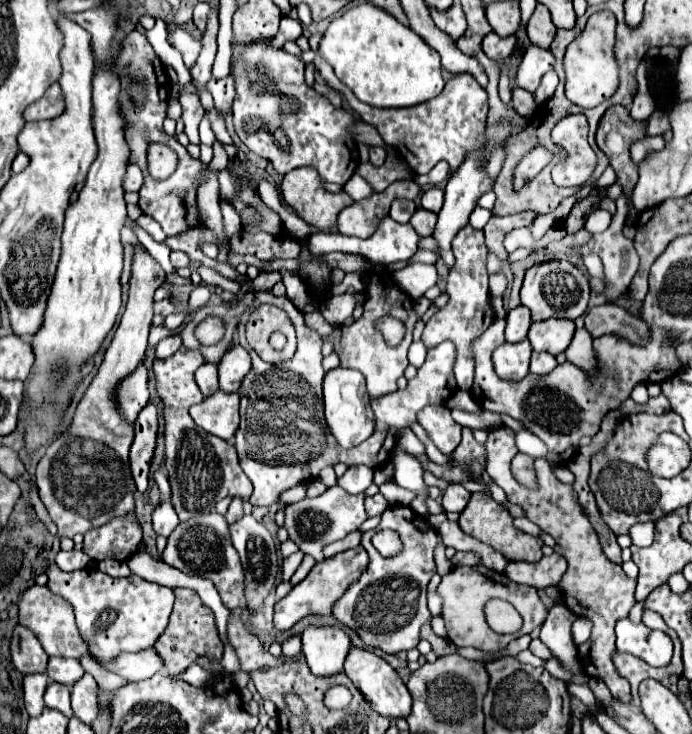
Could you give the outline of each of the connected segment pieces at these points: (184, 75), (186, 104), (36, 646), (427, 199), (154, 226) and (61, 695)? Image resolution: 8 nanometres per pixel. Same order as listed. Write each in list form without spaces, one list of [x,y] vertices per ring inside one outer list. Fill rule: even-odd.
[[[156,19],[155,26],[151,30],[144,29],[140,24],[136,29],[145,34],[161,62],[171,63],[177,72],[180,86],[191,82],[190,70],[185,66],[181,54],[173,49],[167,41],[167,26],[163,20]]]
[[[181,94],[179,102],[183,106],[181,118],[185,122],[185,134],[187,134],[191,144],[199,146],[201,144],[199,142],[199,122],[201,122],[201,118],[205,114],[205,110],[203,110],[203,106],[199,102],[199,96],[197,94],[193,94],[193,96],[191,94]]]
[[[17,626],[11,640],[11,656],[13,664],[21,674],[37,674],[45,672],[49,656],[41,648],[39,640],[31,630],[25,630],[23,626]]]
[[[429,188],[427,192],[423,192],[423,196],[421,196],[421,206],[423,206],[425,210],[439,212],[441,206],[443,206],[443,190],[439,190],[439,188]]]
[[[141,214],[141,216],[137,218],[137,224],[139,224],[143,230],[147,230],[157,242],[163,242],[163,240],[167,238],[167,234],[161,230],[161,226],[159,226],[151,216],[147,216],[147,214]]]
[[[51,682],[47,686],[47,692],[45,692],[45,706],[53,708],[53,710],[59,710],[67,718],[71,718],[73,710],[71,710],[71,704],[69,704],[69,688],[65,684]]]

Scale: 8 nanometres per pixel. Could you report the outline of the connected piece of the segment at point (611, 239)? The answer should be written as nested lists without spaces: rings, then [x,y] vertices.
[[[621,196],[617,200],[617,214],[613,216],[611,226],[605,232],[595,234],[589,242],[591,250],[595,254],[599,254],[599,258],[603,260],[605,278],[609,282],[607,290],[605,290],[609,302],[619,298],[629,288],[629,284],[639,268],[637,250],[635,250],[633,242],[623,236],[623,224],[625,224],[627,212],[629,212],[627,198]]]

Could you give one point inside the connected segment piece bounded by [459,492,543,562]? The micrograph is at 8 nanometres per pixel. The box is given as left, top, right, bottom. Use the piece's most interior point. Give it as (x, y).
(484, 519)

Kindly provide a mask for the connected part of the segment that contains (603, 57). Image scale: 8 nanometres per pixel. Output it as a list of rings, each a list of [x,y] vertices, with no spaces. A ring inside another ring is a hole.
[[[601,10],[589,16],[585,30],[573,40],[565,52],[565,96],[581,108],[593,108],[607,100],[617,88],[617,68],[613,58],[615,44],[615,16],[613,12]]]

